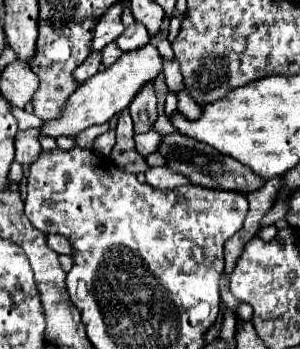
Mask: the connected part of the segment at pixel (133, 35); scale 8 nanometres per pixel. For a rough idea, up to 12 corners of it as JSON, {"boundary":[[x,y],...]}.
{"boundary":[[143,25],[127,27],[117,39],[121,51],[139,49],[149,43]]}

